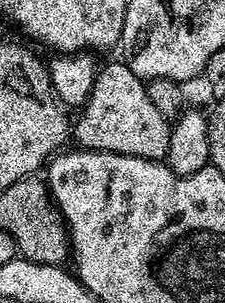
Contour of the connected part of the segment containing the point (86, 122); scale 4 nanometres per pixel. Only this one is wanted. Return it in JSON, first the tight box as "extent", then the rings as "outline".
{"extent":[72,63,172,161],"outline":[[[110,63],[106,68],[99,70],[94,76],[94,87],[90,90],[90,98],[86,100],[84,106],[81,108],[78,123],[76,119],[76,126],[72,131],[72,139],[75,139],[79,148],[88,151],[111,151],[117,155],[138,155],[141,159],[153,159],[155,161],[165,160],[168,153],[168,141],[170,140],[170,129],[172,126],[171,120],[161,115],[160,110],[152,103],[152,98],[147,91],[147,84],[139,79],[136,73],[132,73],[132,69],[125,63]]]}

